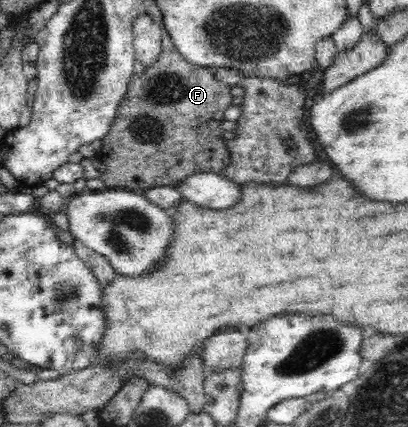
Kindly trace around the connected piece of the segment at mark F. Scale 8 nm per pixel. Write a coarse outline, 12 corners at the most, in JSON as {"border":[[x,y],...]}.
{"border":[[178,53],[129,79],[105,189],[230,165],[231,87]]}

